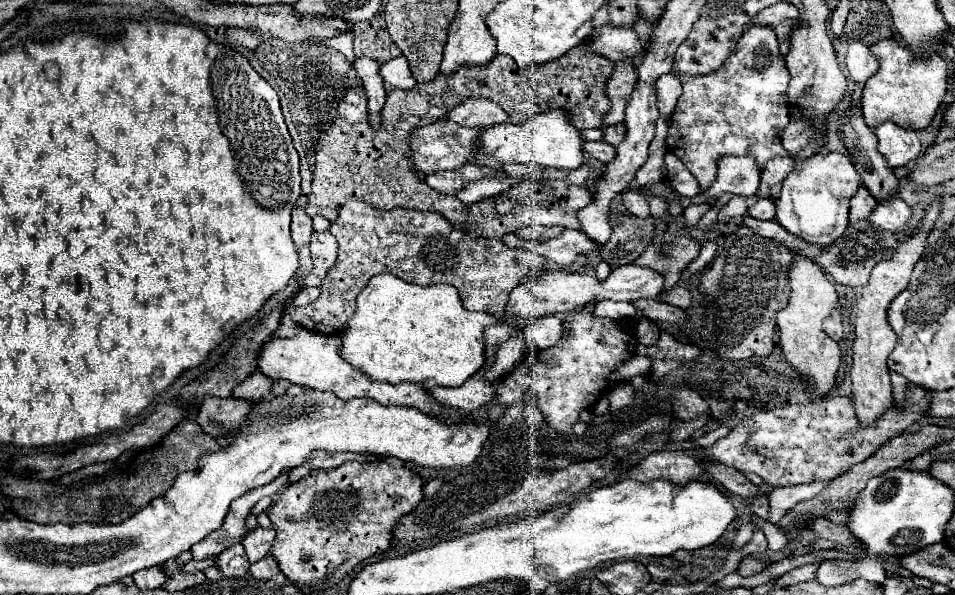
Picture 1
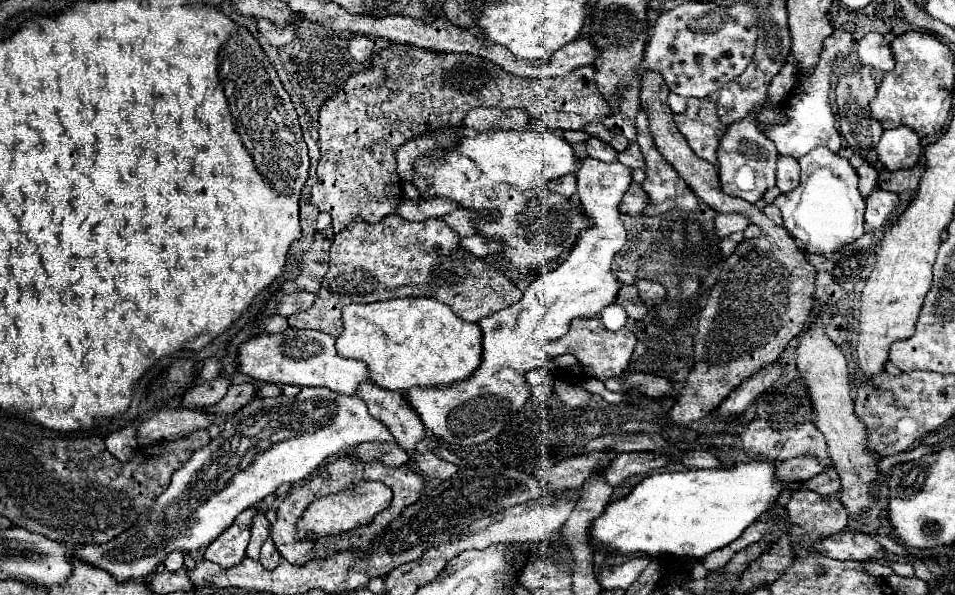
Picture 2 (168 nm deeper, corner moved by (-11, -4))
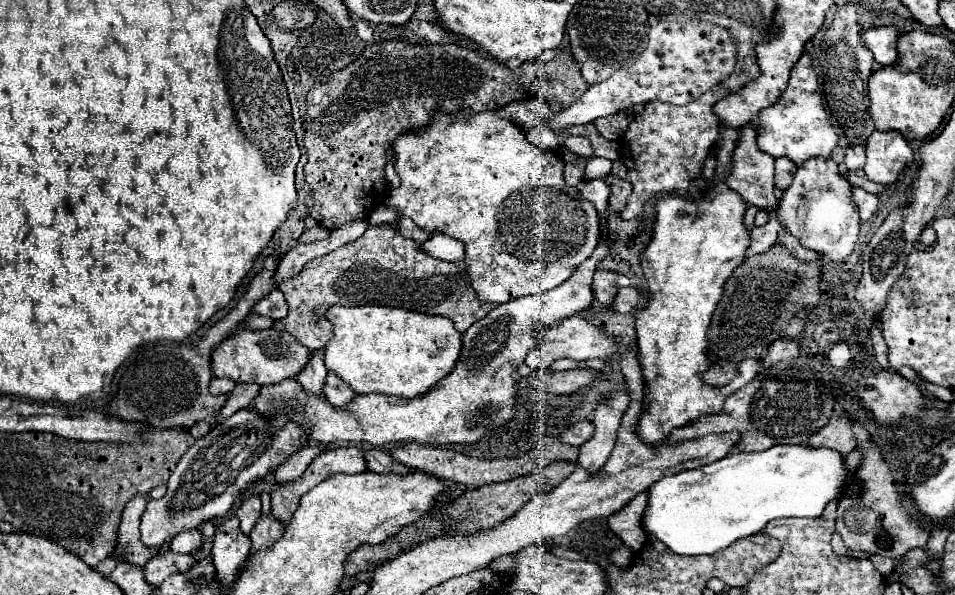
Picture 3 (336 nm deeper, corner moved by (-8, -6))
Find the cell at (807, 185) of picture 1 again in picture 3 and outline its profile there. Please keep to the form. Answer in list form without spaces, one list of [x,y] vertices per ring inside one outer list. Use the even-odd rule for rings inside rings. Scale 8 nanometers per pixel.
[[[810,158],[798,168],[792,186],[778,202],[778,220],[802,246],[828,256],[834,262],[848,258],[858,238],[858,210],[850,198],[850,184],[830,158]]]

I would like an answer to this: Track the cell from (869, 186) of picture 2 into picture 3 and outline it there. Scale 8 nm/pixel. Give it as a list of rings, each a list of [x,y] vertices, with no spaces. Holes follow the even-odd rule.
[[[856,144],[856,146],[848,146],[846,150],[846,156],[844,156],[844,166],[846,170],[856,170],[856,168],[862,168],[864,166],[864,146],[862,144]]]

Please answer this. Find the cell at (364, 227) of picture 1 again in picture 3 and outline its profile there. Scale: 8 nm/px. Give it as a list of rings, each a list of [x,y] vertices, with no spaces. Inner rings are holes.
[[[390,224],[368,226],[364,236],[326,256],[306,262],[298,276],[292,276],[278,286],[288,302],[288,316],[274,322],[274,328],[292,334],[302,346],[310,350],[320,350],[326,348],[332,332],[332,326],[326,318],[326,308],[334,304],[380,304],[420,314],[446,316],[454,322],[458,332],[466,332],[494,306],[480,304],[474,288],[470,286],[468,274],[464,274],[464,264],[450,264],[438,258],[428,258],[426,254],[420,254],[418,246],[418,242],[400,236]]]

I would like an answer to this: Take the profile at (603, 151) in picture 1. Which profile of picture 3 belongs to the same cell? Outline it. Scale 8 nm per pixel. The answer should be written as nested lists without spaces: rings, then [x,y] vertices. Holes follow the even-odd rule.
[[[568,136],[564,138],[562,142],[570,152],[578,154],[578,156],[584,156],[584,158],[592,158],[592,146],[588,142],[588,138],[582,138],[582,136]]]

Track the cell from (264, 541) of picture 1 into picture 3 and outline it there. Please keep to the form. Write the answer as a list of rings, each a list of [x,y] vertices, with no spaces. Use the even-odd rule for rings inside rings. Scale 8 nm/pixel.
[[[258,494],[244,498],[242,504],[236,508],[236,516],[240,520],[240,528],[244,534],[250,534],[252,526],[256,524],[256,518],[260,518],[260,512],[262,512],[262,506],[260,506]]]

